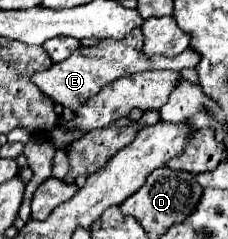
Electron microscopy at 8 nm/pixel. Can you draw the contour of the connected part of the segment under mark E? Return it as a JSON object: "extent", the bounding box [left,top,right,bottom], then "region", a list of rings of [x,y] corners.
{"extent":[32,28,200,112],"region":[[[136,28],[134,32],[126,34],[126,38],[122,38],[122,40],[108,38],[108,40],[100,40],[100,44],[96,44],[96,46],[80,46],[70,58],[58,62],[58,64],[52,64],[52,68],[48,68],[44,72],[34,74],[32,80],[56,104],[62,104],[64,108],[70,108],[76,112],[88,98],[96,96],[102,86],[110,84],[112,80],[116,80],[124,74],[134,74],[134,72],[156,70],[157,68],[180,72],[182,68],[196,68],[198,62],[200,62],[200,54],[192,48],[186,48],[182,54],[170,56],[170,58],[144,56],[142,54],[142,32],[140,32],[140,28]]]}

